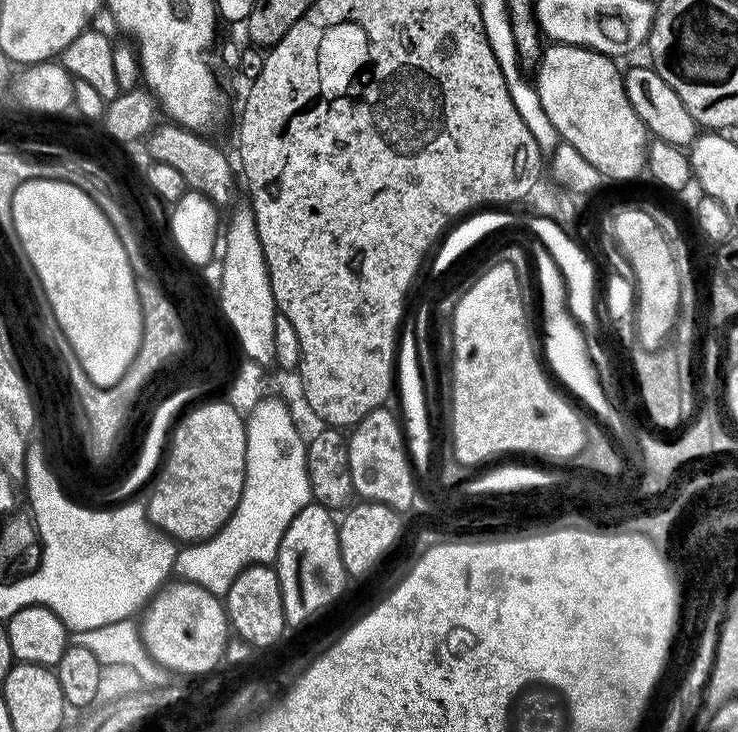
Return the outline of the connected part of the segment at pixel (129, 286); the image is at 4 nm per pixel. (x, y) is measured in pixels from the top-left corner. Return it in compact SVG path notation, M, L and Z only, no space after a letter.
M28 178L12 199L10 209L12 228L16 231L19 247L25 248L30 259L36 260L39 276L44 276L48 296L52 296L54 314L60 315L62 330L68 331L76 353L84 356L84 368L92 372L100 384L112 384L124 364L139 354L143 338L144 313L138 291L137 273L132 269L130 252L124 249L121 233L112 229L112 223L104 217L102 210L78 186L64 180L42 180Z

